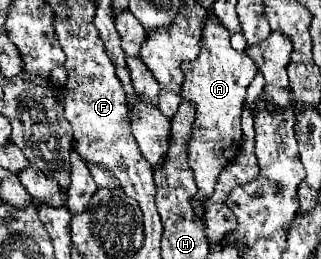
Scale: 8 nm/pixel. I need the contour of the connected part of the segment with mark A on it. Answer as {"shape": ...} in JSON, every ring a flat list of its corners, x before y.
{"shape":[[210,18,208,28,204,28,204,44,200,56,194,62,184,62,180,66,184,72,182,98,186,98,196,110,192,134,188,138,188,162,198,188,196,196,192,198,192,208,198,218,204,218,204,200,212,196,220,170,232,162,242,148,240,116,244,112,246,88,258,70,244,52,236,52,230,46,230,34,224,32,224,28,216,28]]}

